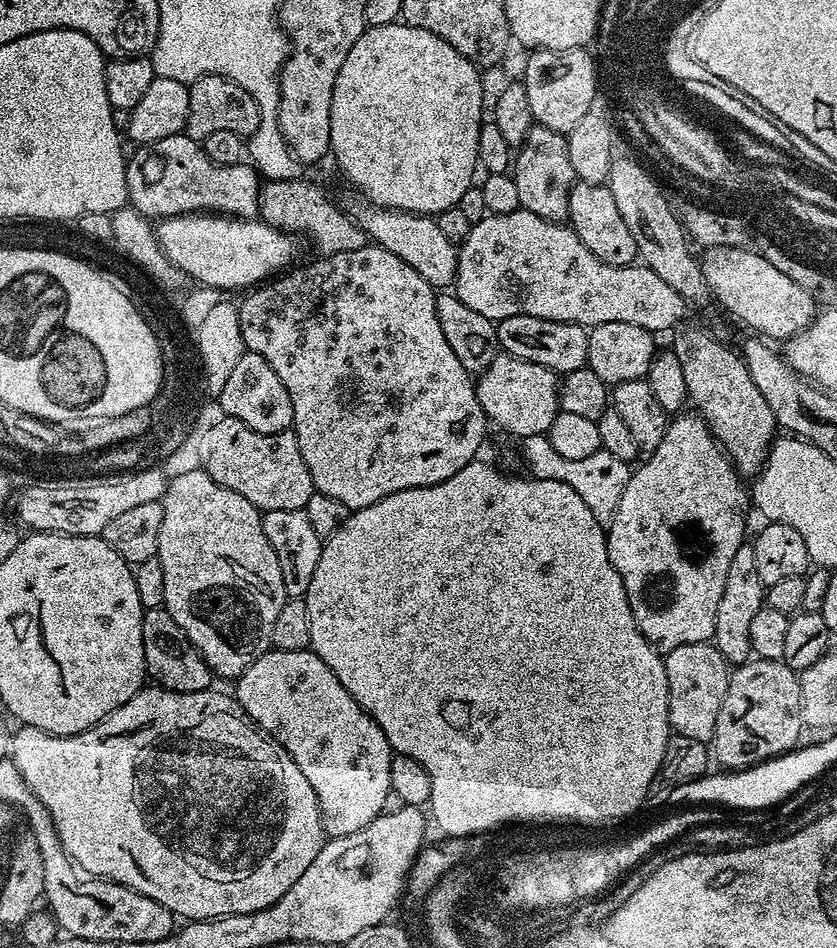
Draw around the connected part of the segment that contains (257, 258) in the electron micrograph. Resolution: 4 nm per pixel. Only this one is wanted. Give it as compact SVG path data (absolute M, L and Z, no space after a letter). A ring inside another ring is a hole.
M219 214L169 216L161 219L155 225L154 231L168 261L180 269L185 277L193 276L197 285L225 290L248 290L267 281L273 274L287 269L293 263L292 255L296 252L295 246L292 245L293 237L289 233L272 228L260 218L237 219Z

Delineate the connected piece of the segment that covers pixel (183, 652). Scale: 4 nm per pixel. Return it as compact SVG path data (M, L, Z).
M145 608L142 618L142 650L144 666L149 677L152 676L157 685L169 688L172 692L206 692L213 687L214 673L202 654L186 638L186 634L174 622L167 608Z

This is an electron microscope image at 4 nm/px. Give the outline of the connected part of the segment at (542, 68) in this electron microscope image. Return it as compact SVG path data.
M570 50L529 51L528 65L524 68L522 83L530 102L530 114L535 123L555 132L567 134L585 117L588 101L592 97L592 65L583 53Z

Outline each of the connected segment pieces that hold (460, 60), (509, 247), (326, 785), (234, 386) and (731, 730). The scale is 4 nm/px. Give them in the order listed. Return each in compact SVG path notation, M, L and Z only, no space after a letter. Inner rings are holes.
M403 22L394 24L387 24L386 26L378 26L377 28L365 27L364 32L358 38L358 42L354 42L354 46L350 46L350 54L346 54L346 62L342 62L342 70L338 70L338 78L334 82L334 98L330 98L330 146L332 147L330 156L331 159L336 159L336 164L340 167L340 172L365 196L369 205L377 208L391 208L397 212L418 212L421 214L435 214L446 210L447 208L457 207L462 198L462 194L466 194L466 190L473 187L474 180L472 175L478 172L478 161L476 155L478 154L478 134L480 133L480 126L486 116L486 104L484 108L484 84L480 81L482 76L481 69L477 68L475 64L465 58L462 54L458 54L458 50L454 50L454 46L450 46L450 42L446 42L442 38L438 38L434 34L430 34L430 30L422 30L415 28Z
M523 210L497 216L489 214L472 225L470 234L460 243L456 253L455 288L455 299L461 300L477 314L482 314L482 318L493 322L515 316L533 316L550 322L585 326L626 322L631 326L644 327L650 333L660 334L667 328L675 329L681 323L679 320L683 318L684 308L686 309L686 302L678 290L670 290L670 285L662 282L654 270L643 266L610 266L590 254L588 247L571 227L538 218L538 214Z
M269 650L262 658L258 658L235 681L234 699L241 704L244 712L261 732L268 733L279 742L294 758L298 770L306 774L306 782L314 786L316 801L320 807L320 817L324 823L324 831L329 837L345 836L362 830L376 816L380 815L382 802L386 794L392 790L390 786L390 766L394 755L386 734L370 718L370 714L334 678L334 670L322 662L315 652L278 652Z
M245 350L242 358L238 358L238 366L234 366L230 378L226 378L226 386L222 386L218 403L223 415L234 417L258 434L278 434L291 429L294 406L290 394L286 386L282 386L282 378L274 374L270 362L253 352Z
M749 659L728 678L728 689L722 698L722 710L718 710L718 722L711 738L715 763L717 760L720 763L717 765L724 770L739 770L763 764L774 756L783 756L801 743L800 728L804 727L804 718L800 714L800 676L787 668L783 660Z

